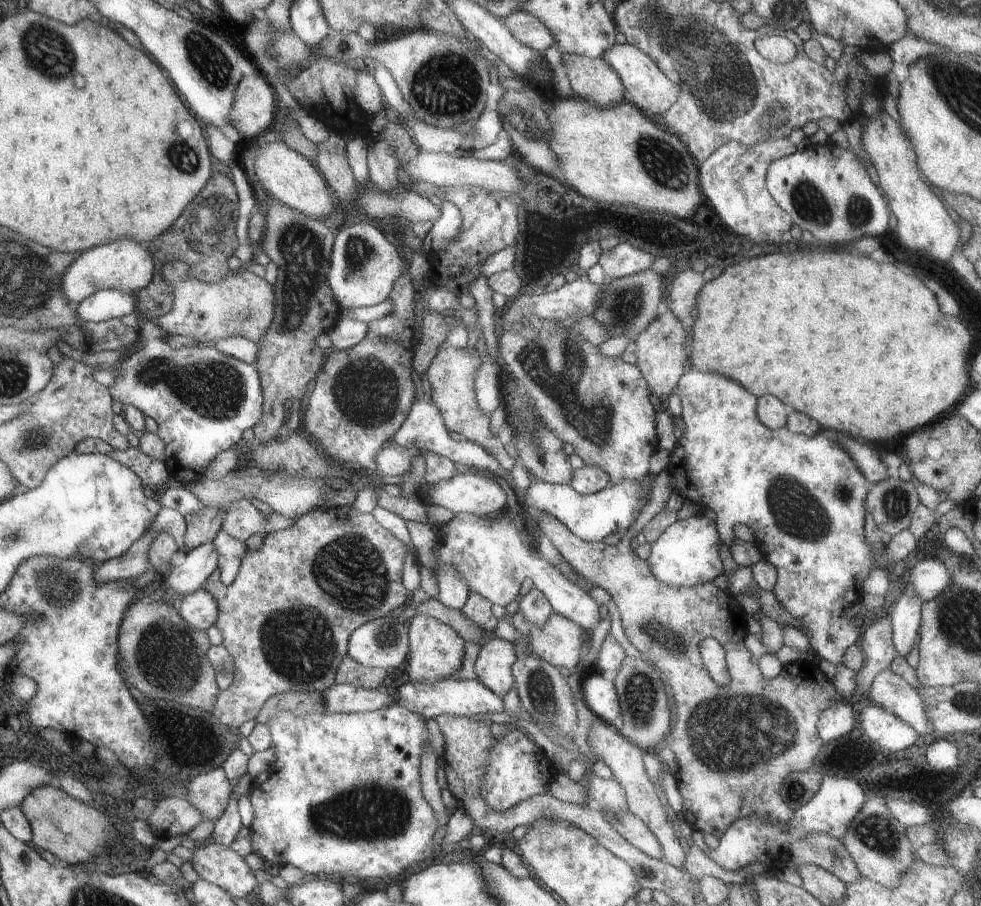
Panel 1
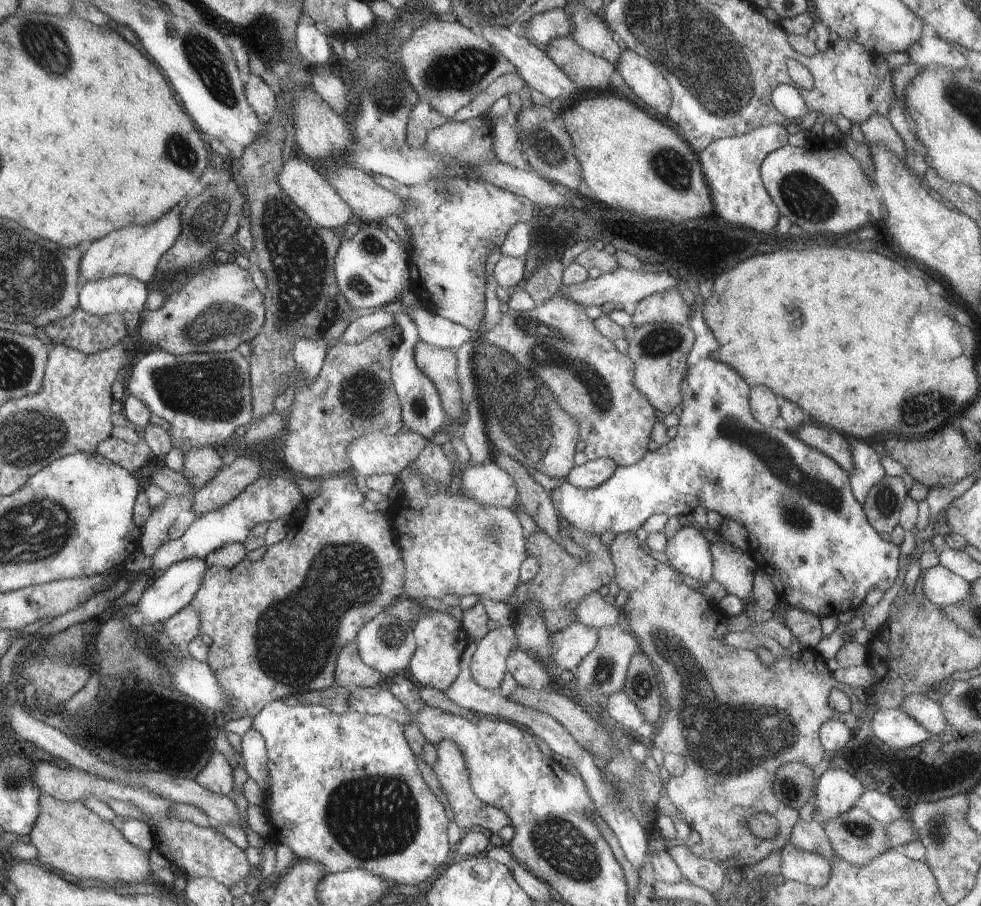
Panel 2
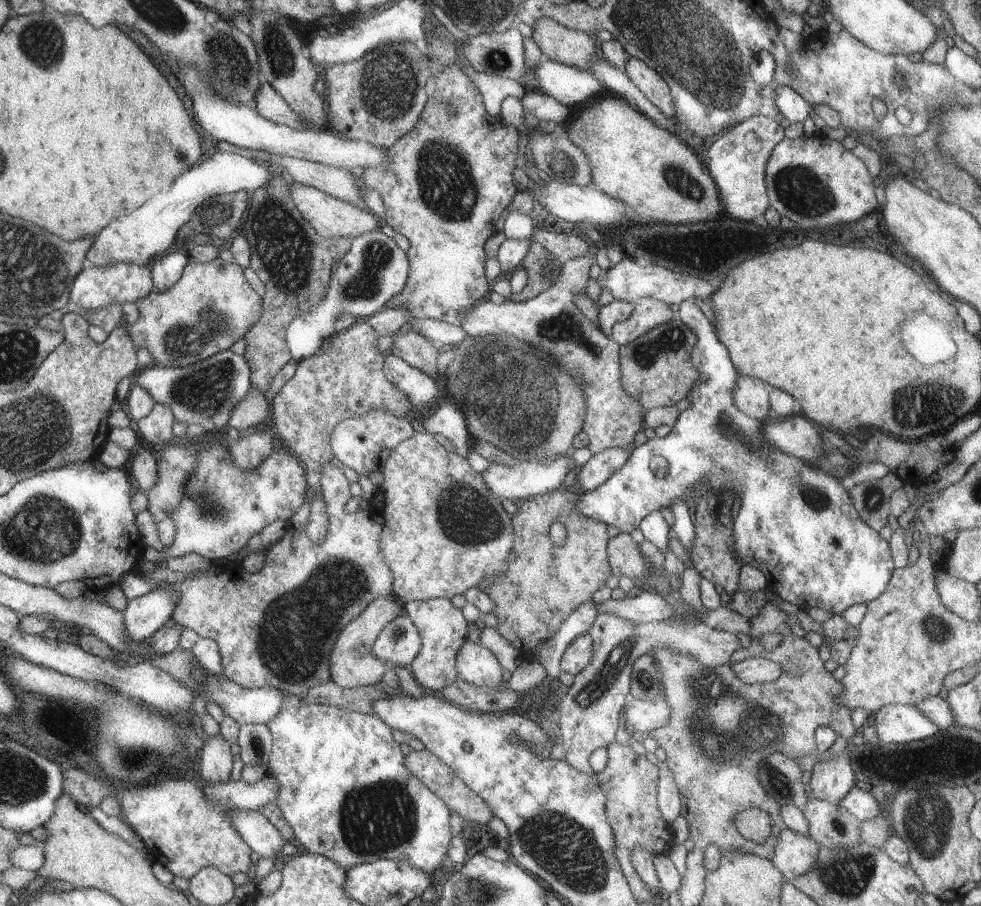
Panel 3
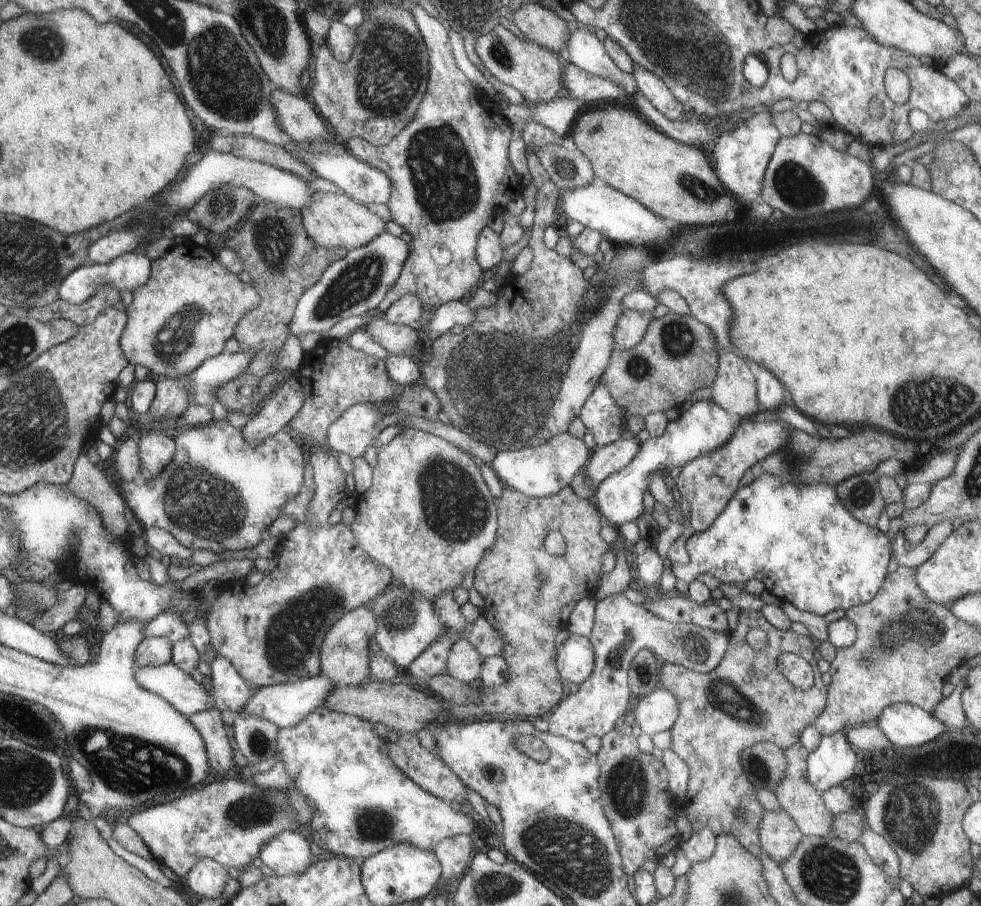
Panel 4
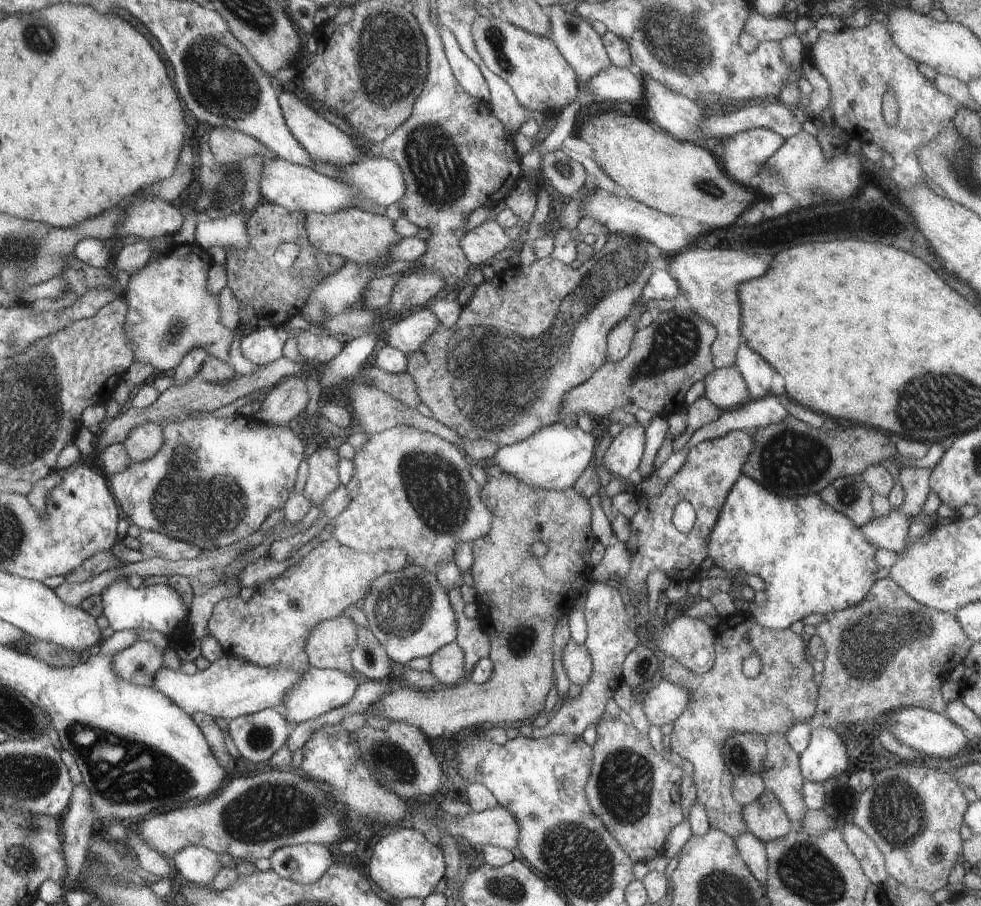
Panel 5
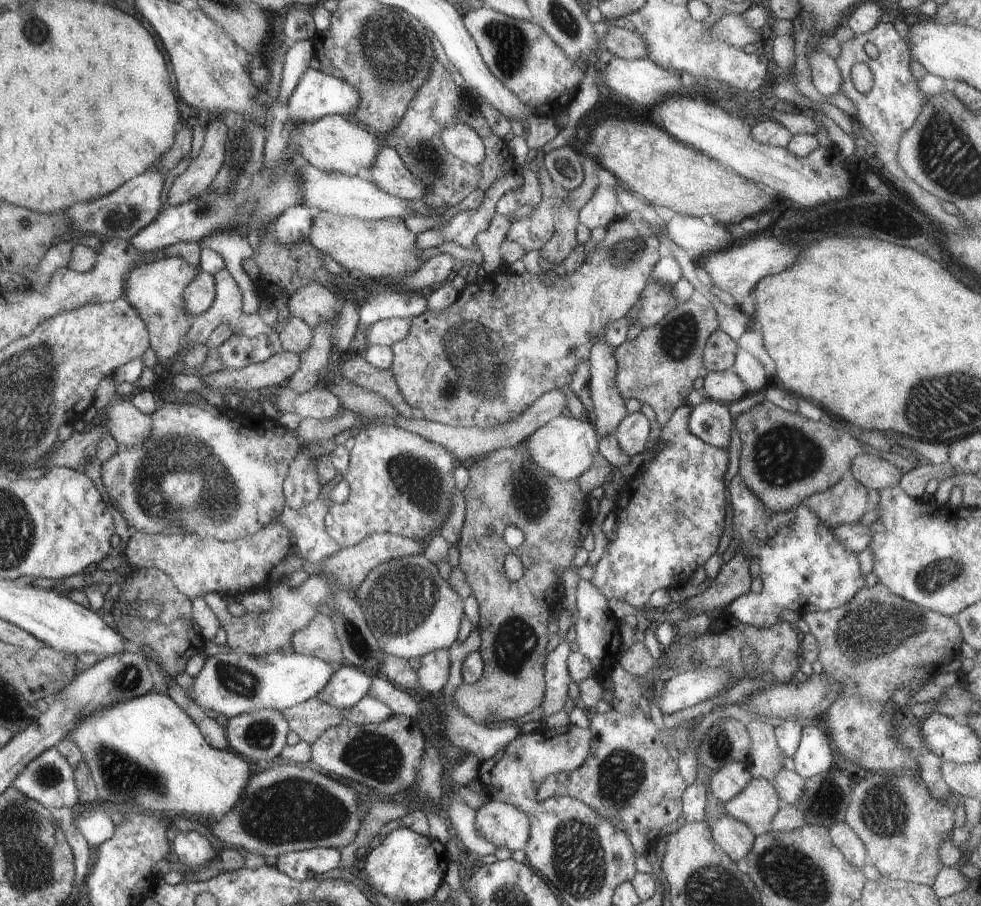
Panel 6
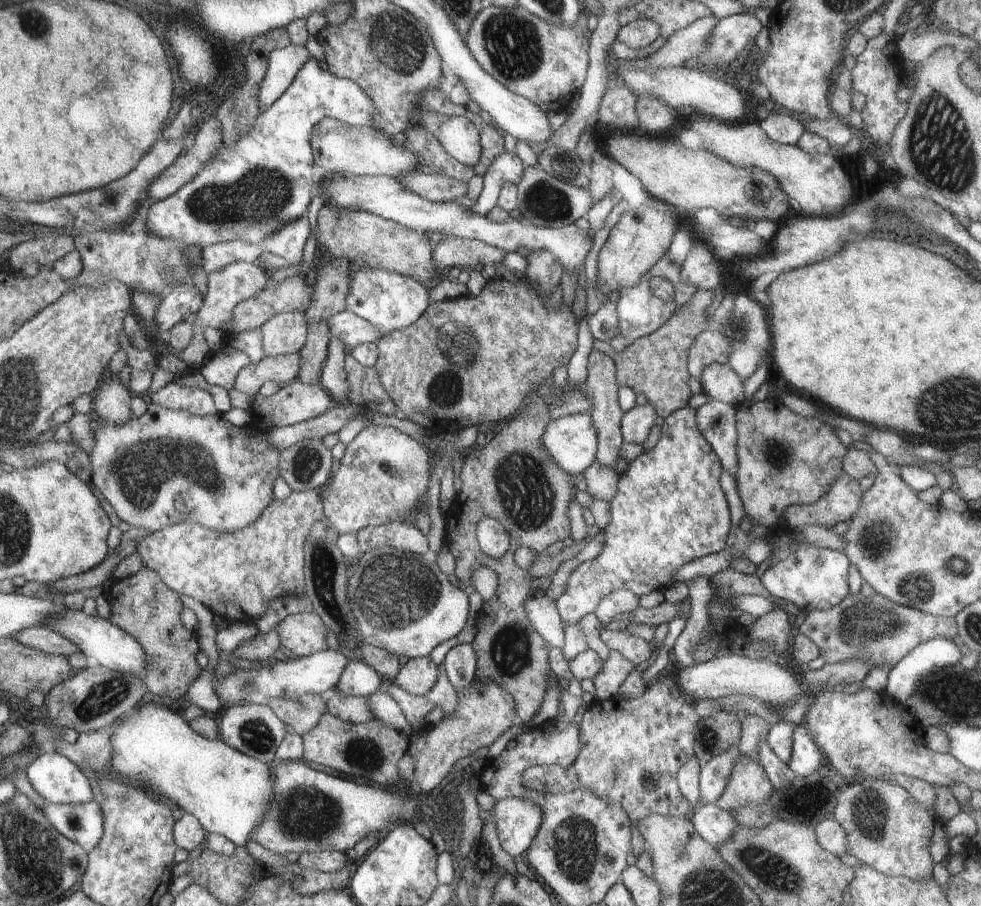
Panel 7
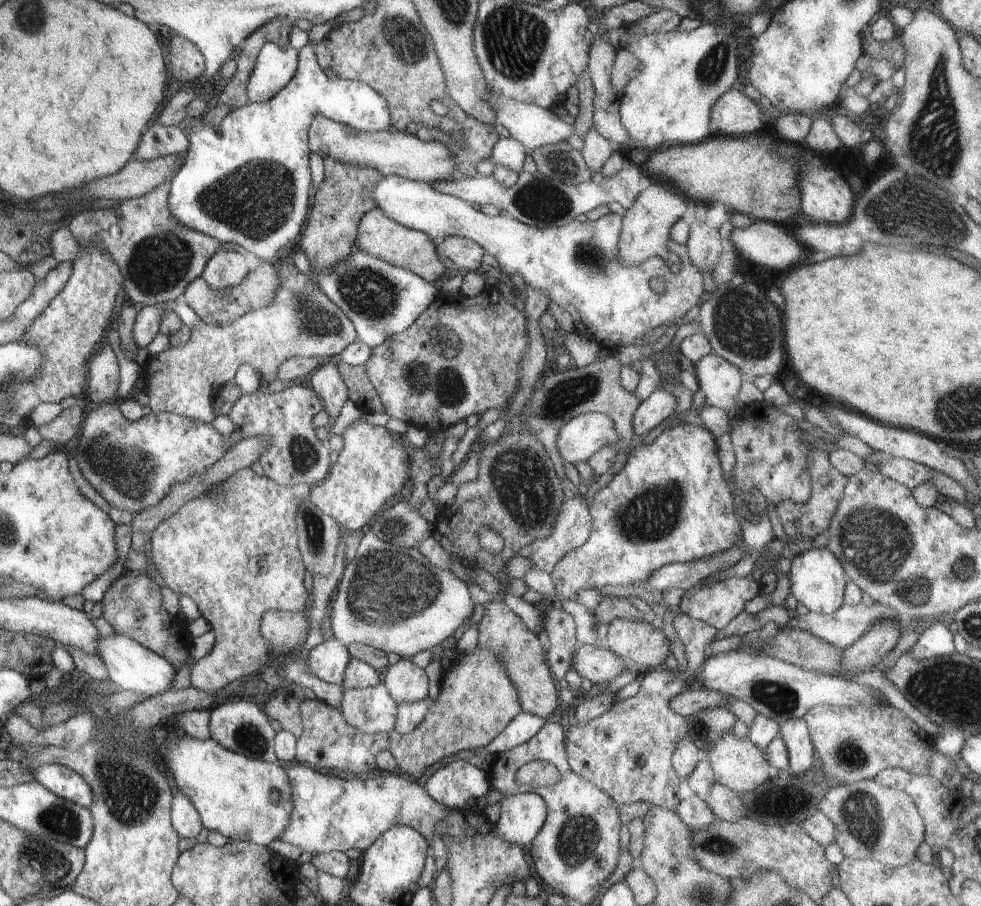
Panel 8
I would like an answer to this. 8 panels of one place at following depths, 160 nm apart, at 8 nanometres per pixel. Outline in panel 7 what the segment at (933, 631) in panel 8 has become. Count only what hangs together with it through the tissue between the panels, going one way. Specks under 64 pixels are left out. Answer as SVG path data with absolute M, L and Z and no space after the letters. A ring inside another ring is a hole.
M942 636L918 644L890 670L886 695L894 702L904 705L918 690L920 680L924 680L928 674L940 668L959 665L962 657L960 648L955 642Z

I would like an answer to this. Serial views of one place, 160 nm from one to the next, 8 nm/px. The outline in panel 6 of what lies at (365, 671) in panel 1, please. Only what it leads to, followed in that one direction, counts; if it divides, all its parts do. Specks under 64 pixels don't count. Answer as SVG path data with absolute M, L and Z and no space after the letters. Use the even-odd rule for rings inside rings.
M320 613L302 631L294 632L292 648L295 653L320 658L340 668L345 664L342 644L334 628L334 620Z

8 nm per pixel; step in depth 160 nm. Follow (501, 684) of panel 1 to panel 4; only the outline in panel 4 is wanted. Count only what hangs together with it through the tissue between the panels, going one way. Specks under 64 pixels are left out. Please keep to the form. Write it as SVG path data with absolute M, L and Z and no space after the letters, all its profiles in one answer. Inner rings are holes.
M459 639L452 644L446 660L446 675L466 684L476 682L480 675L480 666L484 662L478 650L468 640Z

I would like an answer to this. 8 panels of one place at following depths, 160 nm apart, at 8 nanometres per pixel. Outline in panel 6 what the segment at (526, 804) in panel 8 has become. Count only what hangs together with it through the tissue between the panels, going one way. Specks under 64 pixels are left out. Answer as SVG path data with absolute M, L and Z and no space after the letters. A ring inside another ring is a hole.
M497 801L486 802L476 811L475 826L478 835L488 843L512 853L524 849L529 838L528 816L514 806Z

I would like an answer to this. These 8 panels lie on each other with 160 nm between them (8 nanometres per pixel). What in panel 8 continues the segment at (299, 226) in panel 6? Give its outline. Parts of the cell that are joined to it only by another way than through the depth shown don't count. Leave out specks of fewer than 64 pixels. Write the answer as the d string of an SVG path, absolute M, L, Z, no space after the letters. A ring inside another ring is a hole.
M298 244L286 245L277 252L277 256L278 260L292 261L301 273L314 277L322 292L354 320L358 332L357 341L349 344L338 356L339 360L349 365L363 365L370 358L371 348L384 343L392 335L405 331L432 306L440 293L439 284L430 283L409 269L391 265L358 249L327 275L313 270L309 258Z

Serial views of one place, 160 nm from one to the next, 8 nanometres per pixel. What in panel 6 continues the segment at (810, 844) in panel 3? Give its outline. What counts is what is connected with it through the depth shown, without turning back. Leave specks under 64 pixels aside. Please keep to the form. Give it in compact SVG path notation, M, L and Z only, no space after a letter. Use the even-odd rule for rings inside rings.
M752 778L746 789L725 804L725 812L731 818L746 824L758 837L771 832L771 825L781 807L773 784L764 778Z

